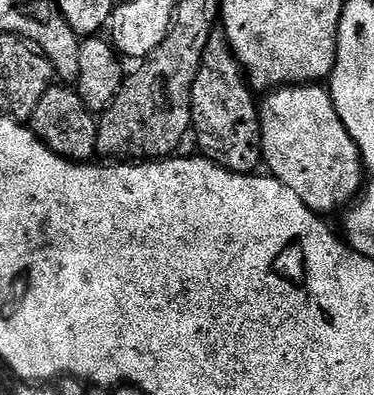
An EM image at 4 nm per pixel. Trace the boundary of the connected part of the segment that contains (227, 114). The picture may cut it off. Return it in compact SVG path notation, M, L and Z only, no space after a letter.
M216 30L205 46L201 66L192 88L192 124L199 135L202 155L230 172L255 174L263 164L263 131L259 121L260 105L226 32Z

